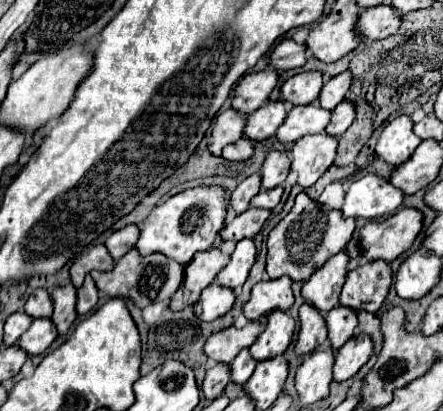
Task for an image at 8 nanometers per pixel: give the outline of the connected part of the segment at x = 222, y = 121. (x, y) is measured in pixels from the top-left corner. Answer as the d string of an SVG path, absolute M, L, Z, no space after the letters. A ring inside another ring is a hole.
M226 109L216 117L216 125L212 127L212 139L208 143L210 153L220 155L222 149L244 135L248 115L236 109Z

